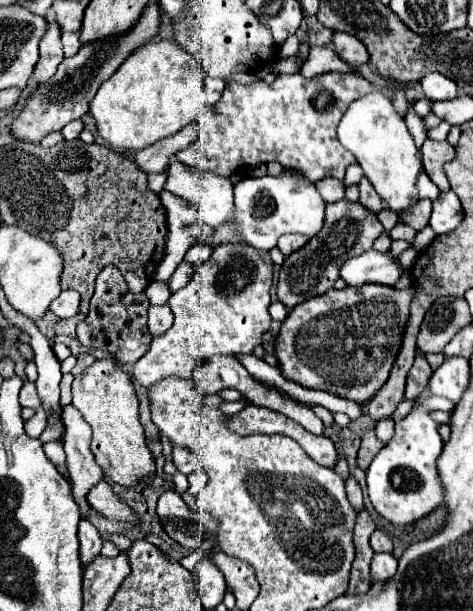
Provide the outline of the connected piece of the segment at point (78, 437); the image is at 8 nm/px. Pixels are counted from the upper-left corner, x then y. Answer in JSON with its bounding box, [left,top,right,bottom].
[62,404,102,516]

